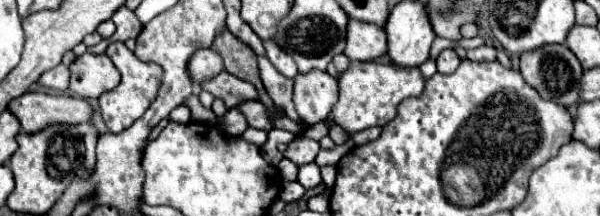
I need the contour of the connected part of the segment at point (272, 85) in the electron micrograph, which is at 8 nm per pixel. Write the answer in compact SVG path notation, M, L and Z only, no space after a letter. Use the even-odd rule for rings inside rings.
M258 57L258 69L260 69L260 77L262 77L262 83L264 83L270 99L278 107L282 107L290 119L300 119L298 113L294 111L294 105L292 105L292 85L294 85L294 81L284 77L266 57Z

